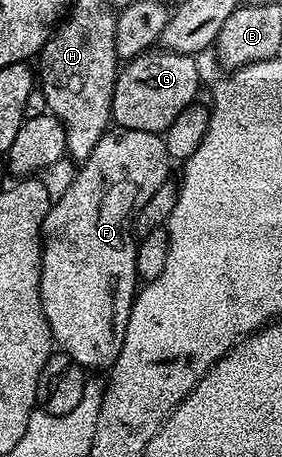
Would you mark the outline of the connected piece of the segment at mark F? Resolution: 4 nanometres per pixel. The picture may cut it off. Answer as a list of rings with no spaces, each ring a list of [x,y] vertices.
[[[122,128],[108,129],[107,133],[101,136],[101,140],[97,140],[97,148],[93,148],[93,152],[89,152],[89,156],[76,169],[75,179],[66,189],[65,194],[60,199],[52,201],[51,210],[43,221],[43,263],[41,264],[39,291],[41,292],[41,304],[45,312],[45,320],[51,329],[54,345],[62,353],[69,355],[74,365],[84,367],[91,372],[103,372],[114,366],[117,356],[121,352],[121,344],[125,340],[125,328],[129,324],[129,312],[131,306],[135,303],[137,293],[137,285],[135,286],[135,282],[137,283],[135,273],[137,242],[133,237],[135,214],[143,207],[145,200],[149,200],[149,196],[153,196],[153,192],[157,192],[157,188],[161,188],[161,184],[168,181],[170,174],[167,173],[171,170],[171,158],[167,155],[165,139],[166,137],[163,134],[154,134],[153,132],[124,130]]]

